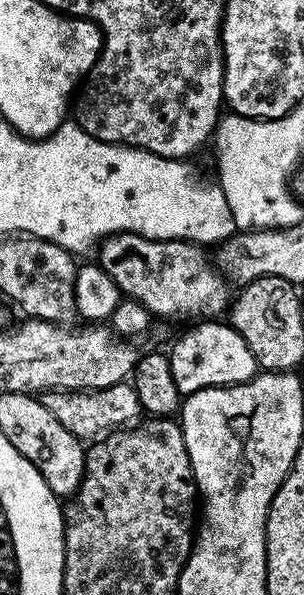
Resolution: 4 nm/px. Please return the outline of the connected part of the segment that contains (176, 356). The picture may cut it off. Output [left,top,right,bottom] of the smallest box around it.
[169,321,257,397]

